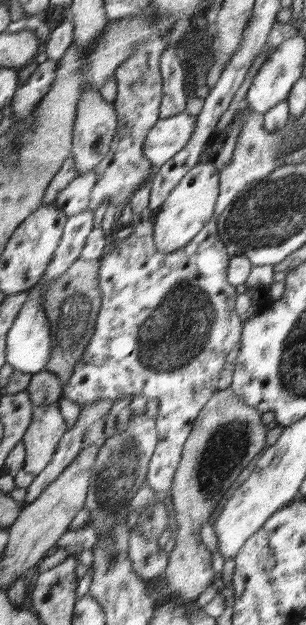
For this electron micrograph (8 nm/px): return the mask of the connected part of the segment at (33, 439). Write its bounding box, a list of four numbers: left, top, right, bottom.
[23,403,69,475]

